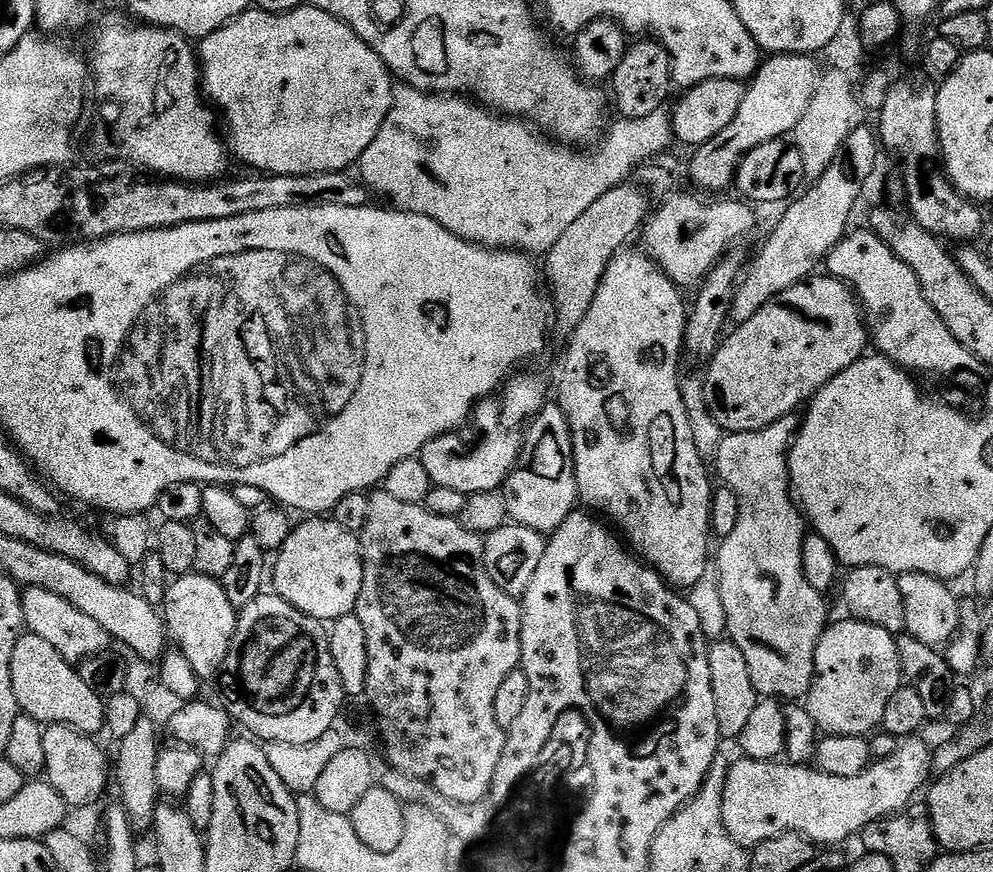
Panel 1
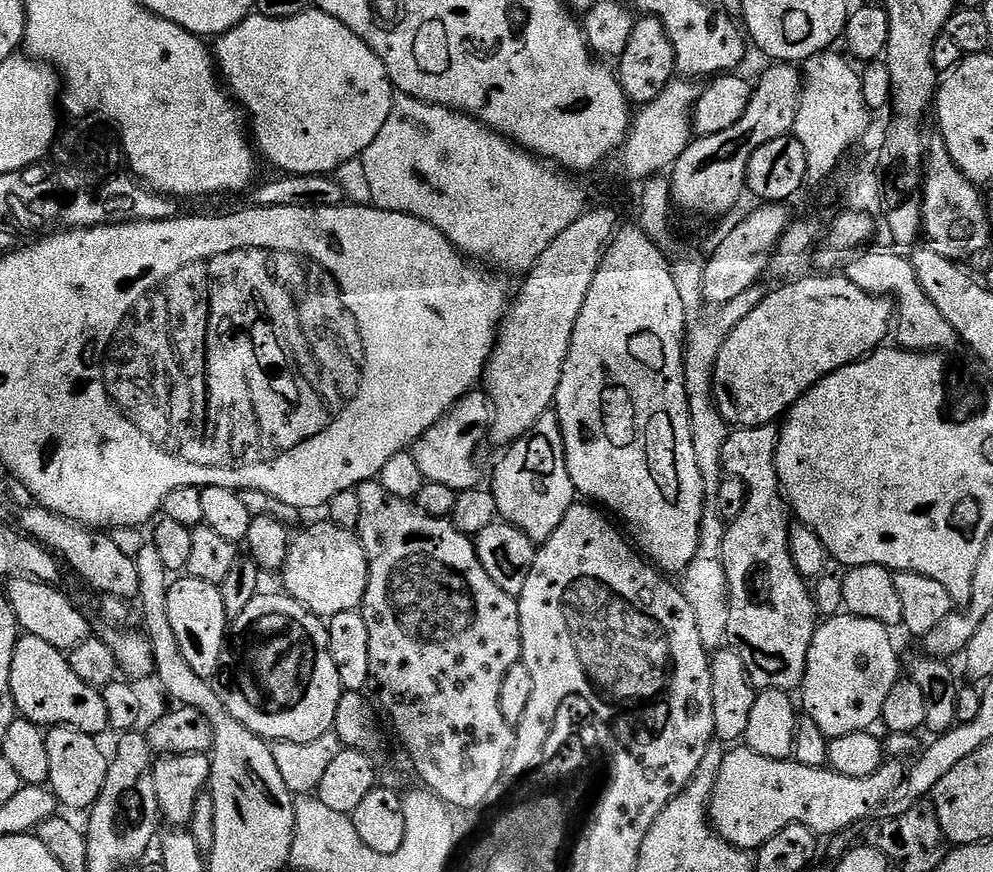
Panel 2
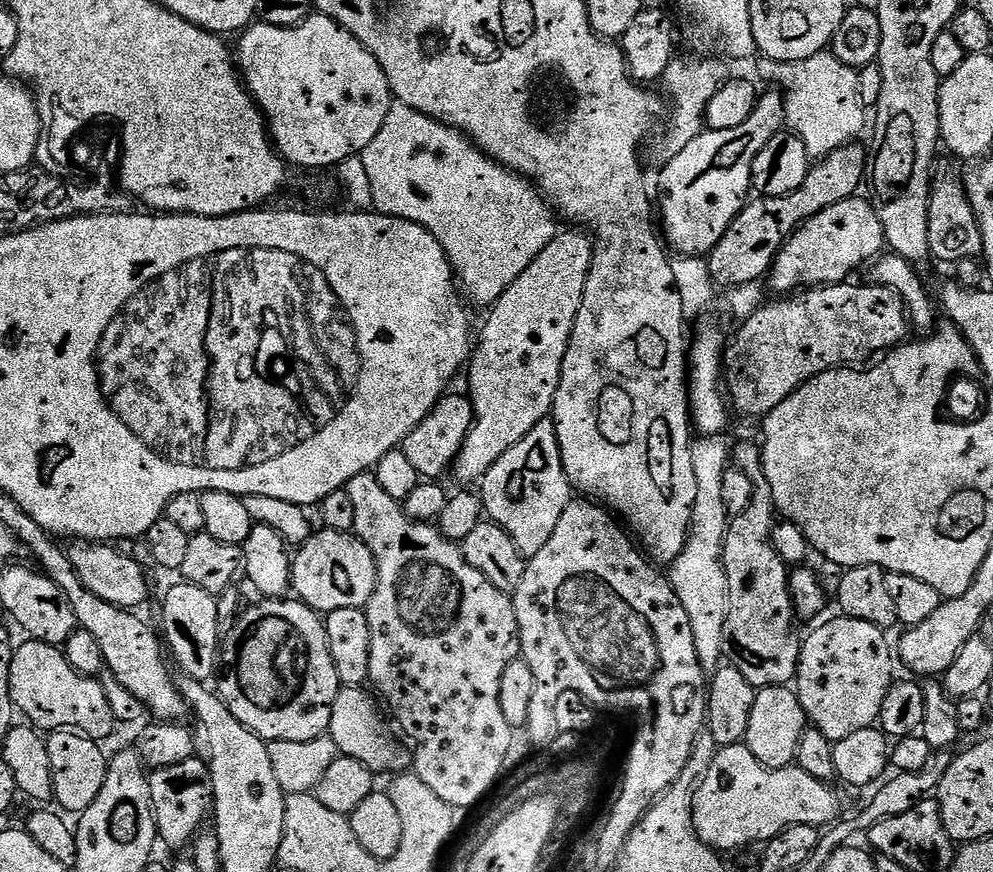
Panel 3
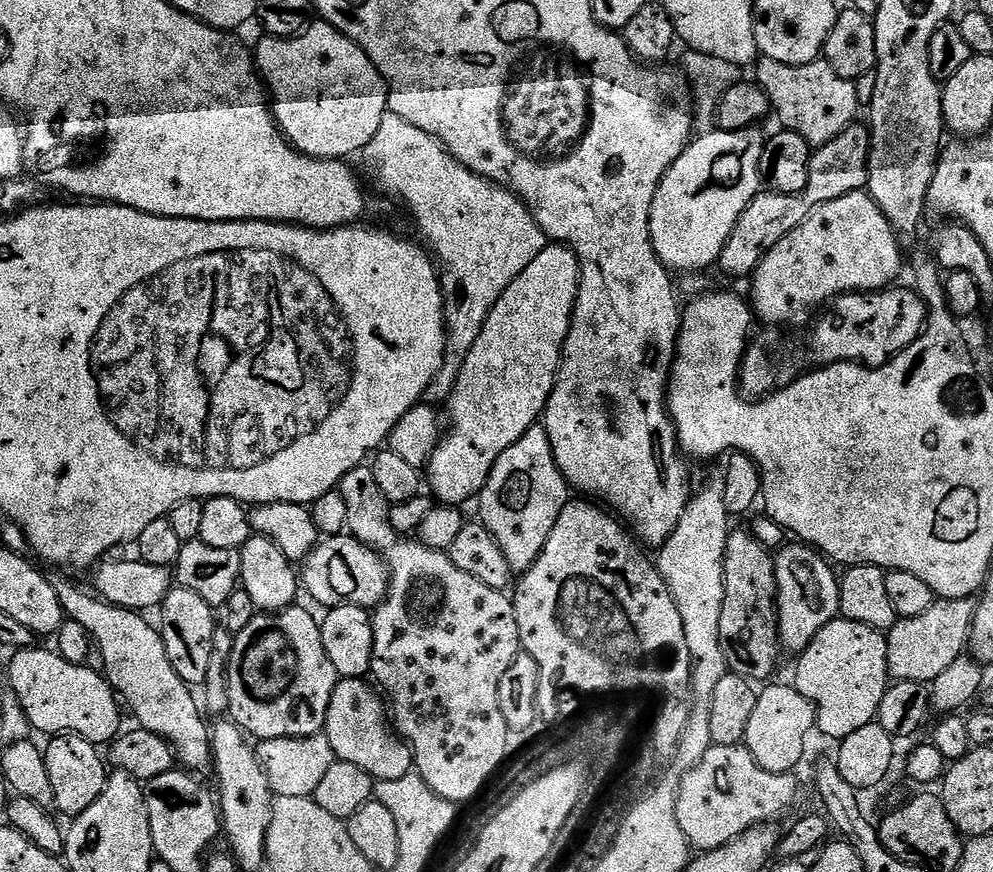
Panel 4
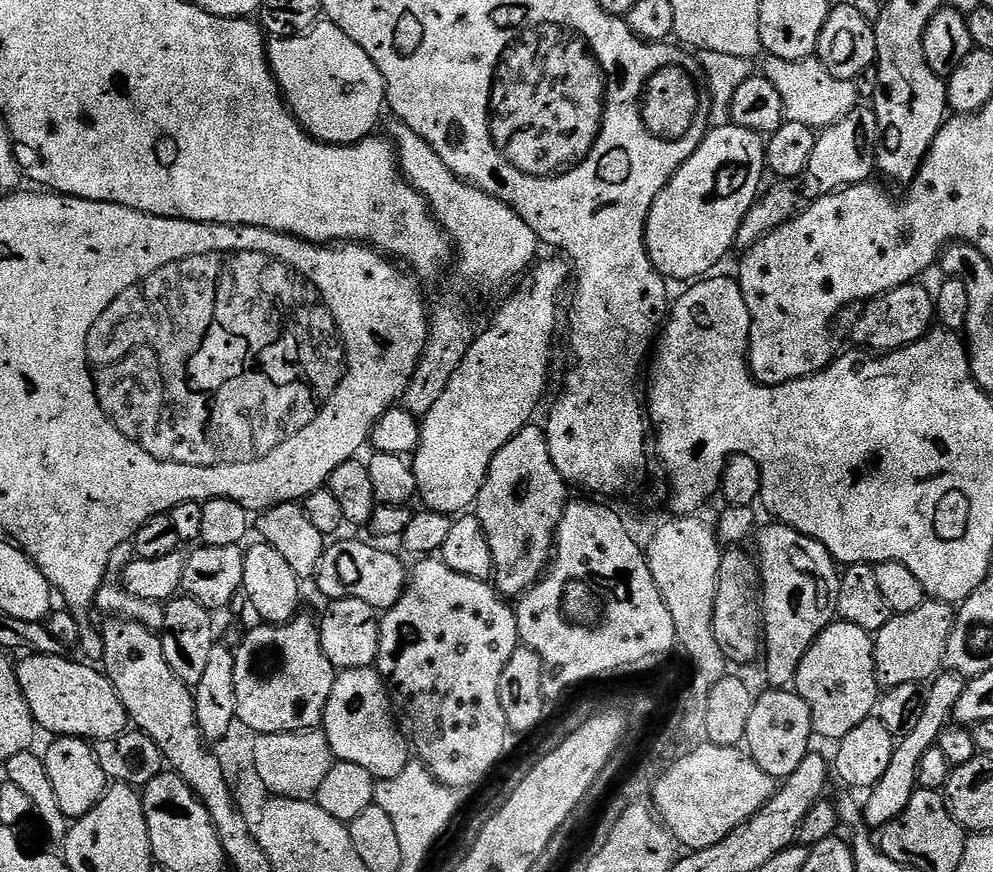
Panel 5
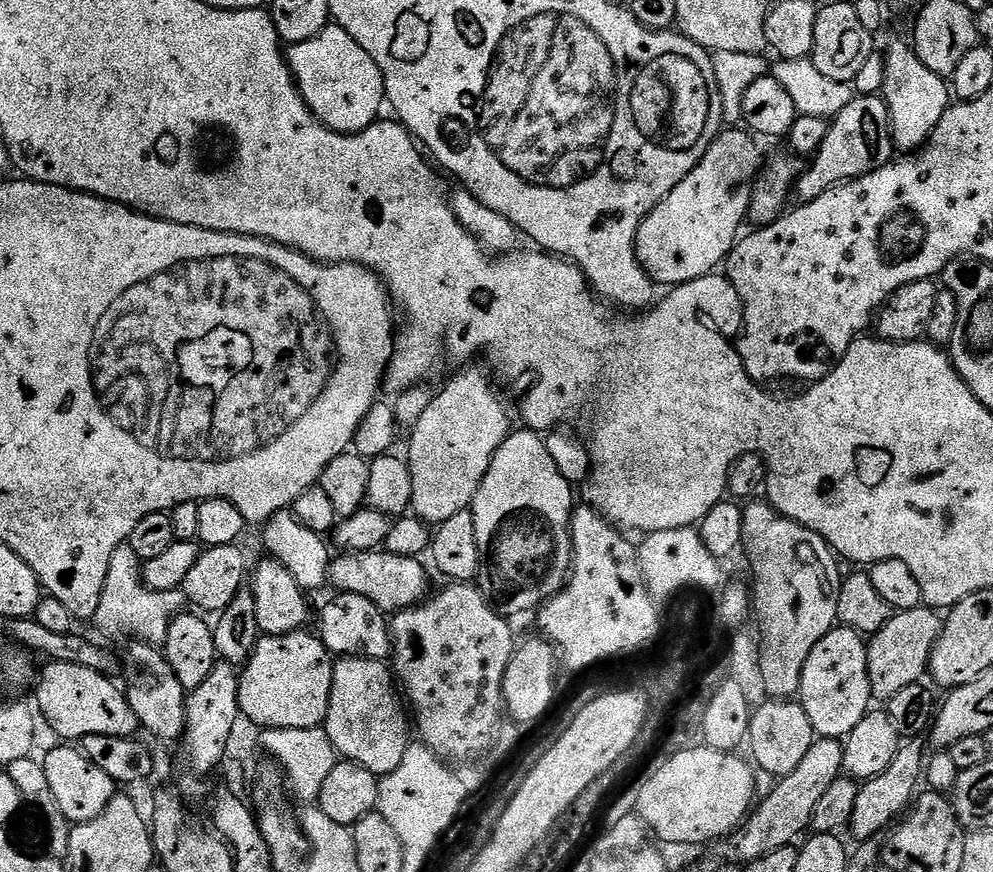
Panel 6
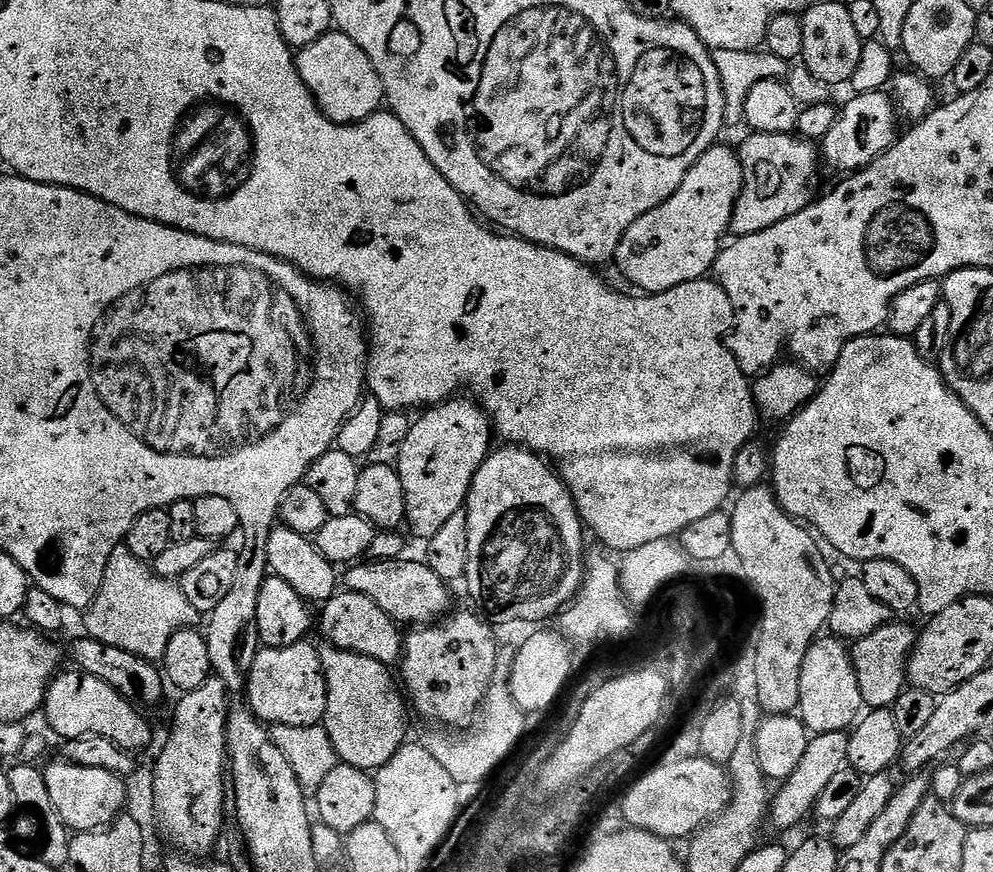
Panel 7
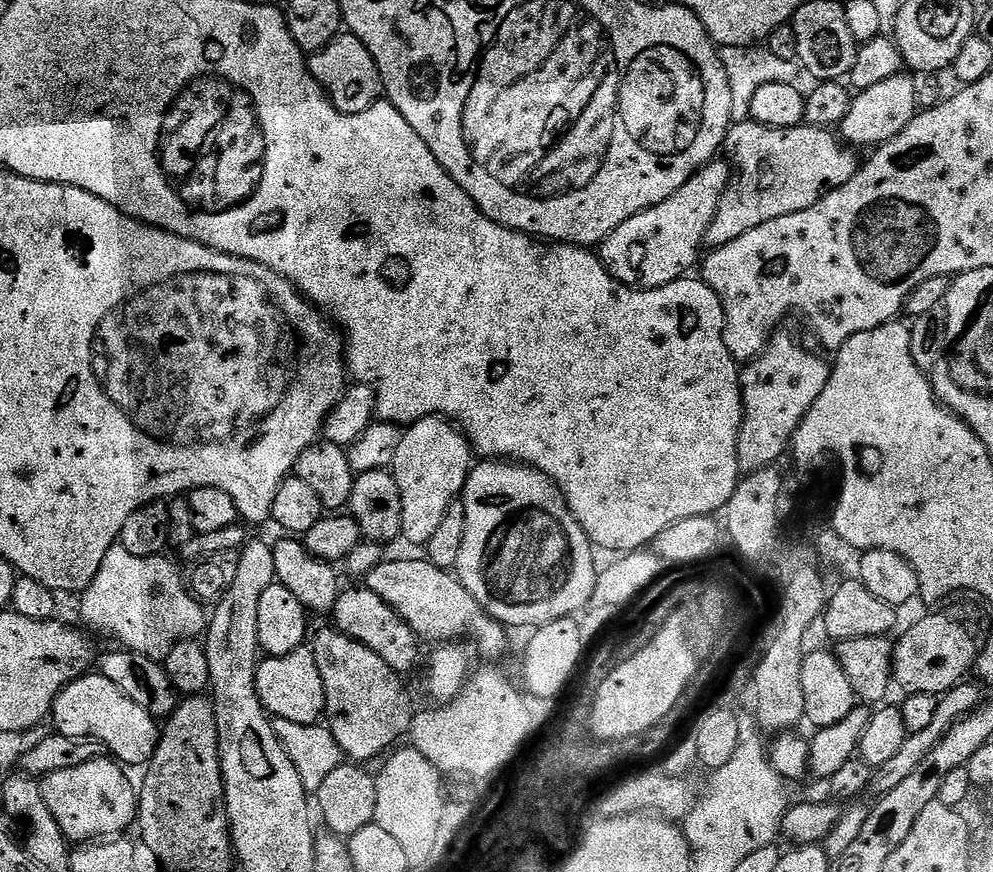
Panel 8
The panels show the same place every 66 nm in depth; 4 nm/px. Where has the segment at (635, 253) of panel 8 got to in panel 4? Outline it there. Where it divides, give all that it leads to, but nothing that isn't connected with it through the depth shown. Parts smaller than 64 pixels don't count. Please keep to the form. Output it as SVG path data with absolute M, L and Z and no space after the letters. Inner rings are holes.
M753 126L737 132L705 131L672 163L650 210L650 238L665 268L691 274L708 270L719 261L734 222L742 218L742 210L762 188L760 159L766 136L760 130Z

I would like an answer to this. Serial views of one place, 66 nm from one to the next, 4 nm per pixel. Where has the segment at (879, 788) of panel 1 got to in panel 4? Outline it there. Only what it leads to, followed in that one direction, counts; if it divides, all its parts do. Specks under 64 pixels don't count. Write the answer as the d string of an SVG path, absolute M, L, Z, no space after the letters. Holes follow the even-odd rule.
M717 744L706 750L703 760L693 772L689 772L678 785L676 793L676 817L682 834L686 834L689 845L700 852L709 852L718 846L726 846L734 837L742 835L755 824L767 824L779 821L779 816L796 800L795 775L771 773L764 770L751 756L750 750L735 744L722 746Z

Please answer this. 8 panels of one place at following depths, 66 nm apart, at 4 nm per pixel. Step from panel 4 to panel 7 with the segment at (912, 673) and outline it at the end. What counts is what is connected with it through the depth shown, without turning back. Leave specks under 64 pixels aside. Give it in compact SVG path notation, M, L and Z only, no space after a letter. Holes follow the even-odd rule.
M890 622L874 630L874 634L866 634L866 638L855 641L850 648L862 698L869 709L891 708L906 687L908 659L916 645L918 632L908 624L896 623Z

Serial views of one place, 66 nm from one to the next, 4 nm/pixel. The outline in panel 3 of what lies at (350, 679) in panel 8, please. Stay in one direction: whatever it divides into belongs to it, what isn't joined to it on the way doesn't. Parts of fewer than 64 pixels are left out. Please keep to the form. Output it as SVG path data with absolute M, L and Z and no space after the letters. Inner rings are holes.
M360 686L341 687L338 698L334 702L328 732L336 744L337 753L341 756L358 758L358 762L362 762L374 774L380 774L380 772L390 772L389 774L407 773L414 764L413 753L409 749L407 752L396 741L397 733L395 731L392 733L388 729L389 721L382 711L377 697L371 691L368 691L369 693L364 691L368 690Z

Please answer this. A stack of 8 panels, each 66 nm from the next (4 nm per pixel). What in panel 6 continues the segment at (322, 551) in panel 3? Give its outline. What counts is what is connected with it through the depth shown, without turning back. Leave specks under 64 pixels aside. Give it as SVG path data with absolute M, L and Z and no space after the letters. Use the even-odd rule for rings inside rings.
M387 550L369 552L345 551L333 559L328 579L337 593L349 592L368 598L385 614L395 614L405 608L415 608L429 593L428 572L415 556L399 556Z

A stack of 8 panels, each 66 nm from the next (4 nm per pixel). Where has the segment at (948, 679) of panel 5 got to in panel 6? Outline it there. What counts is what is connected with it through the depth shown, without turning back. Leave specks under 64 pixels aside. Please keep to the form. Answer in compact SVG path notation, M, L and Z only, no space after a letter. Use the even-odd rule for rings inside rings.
M912 738L901 743L900 748L894 754L894 762L890 762L890 766L882 770L882 774L860 784L858 798L854 798L852 817L848 820L848 828L856 842L875 841L877 839L875 836L880 831L883 833L909 807L917 795L916 783L921 783L922 773L926 767L926 753L924 754L922 741L923 739L920 738Z

